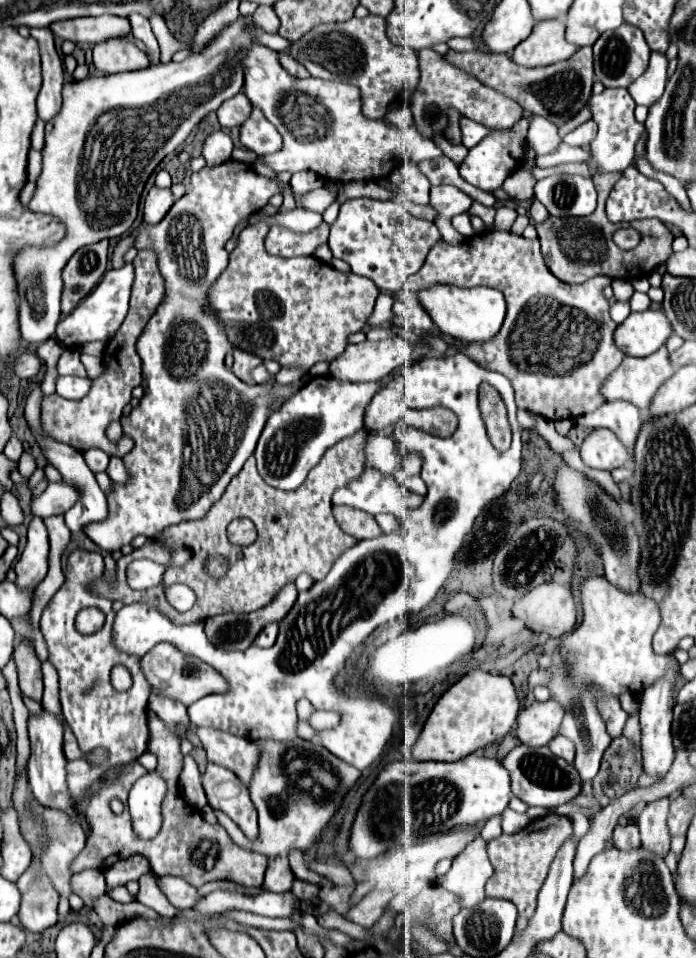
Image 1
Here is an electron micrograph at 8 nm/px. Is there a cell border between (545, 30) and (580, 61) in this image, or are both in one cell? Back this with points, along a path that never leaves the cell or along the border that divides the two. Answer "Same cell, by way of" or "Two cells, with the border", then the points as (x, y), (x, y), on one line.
Two cells, with the border (511, 54), (512, 59), (516, 63), (524, 67), (536, 68), (570, 59), (579, 48)

